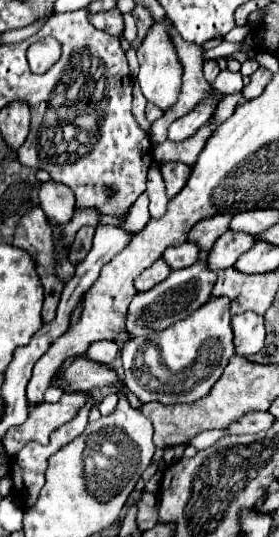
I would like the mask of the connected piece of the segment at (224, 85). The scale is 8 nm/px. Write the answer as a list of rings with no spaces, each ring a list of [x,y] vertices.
[[[223,70],[215,80],[213,80],[213,86],[223,92],[223,94],[237,94],[241,92],[243,88],[243,78],[241,74],[233,74],[229,70]]]

